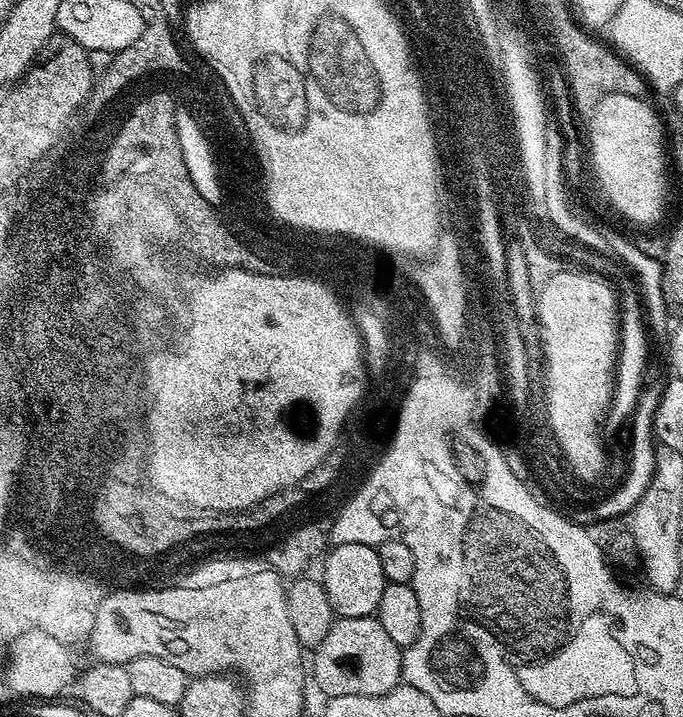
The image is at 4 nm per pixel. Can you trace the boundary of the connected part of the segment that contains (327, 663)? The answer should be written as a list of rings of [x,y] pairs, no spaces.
[[[375,615],[362,618],[336,618],[330,626],[330,632],[323,639],[322,644],[314,650],[316,658],[310,662],[310,676],[316,679],[316,684],[325,697],[341,696],[342,694],[366,694],[377,696],[386,694],[391,688],[397,687],[402,680],[404,658],[401,648],[386,634],[382,622]]]

